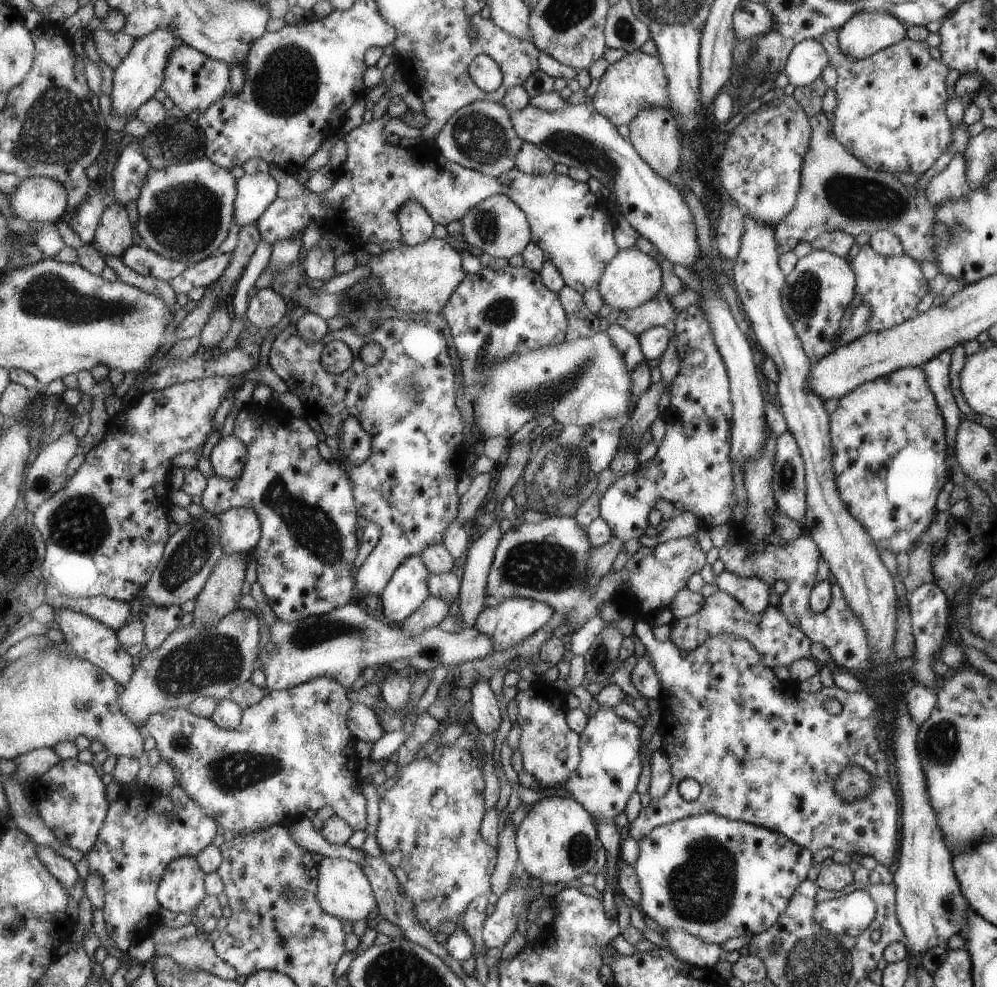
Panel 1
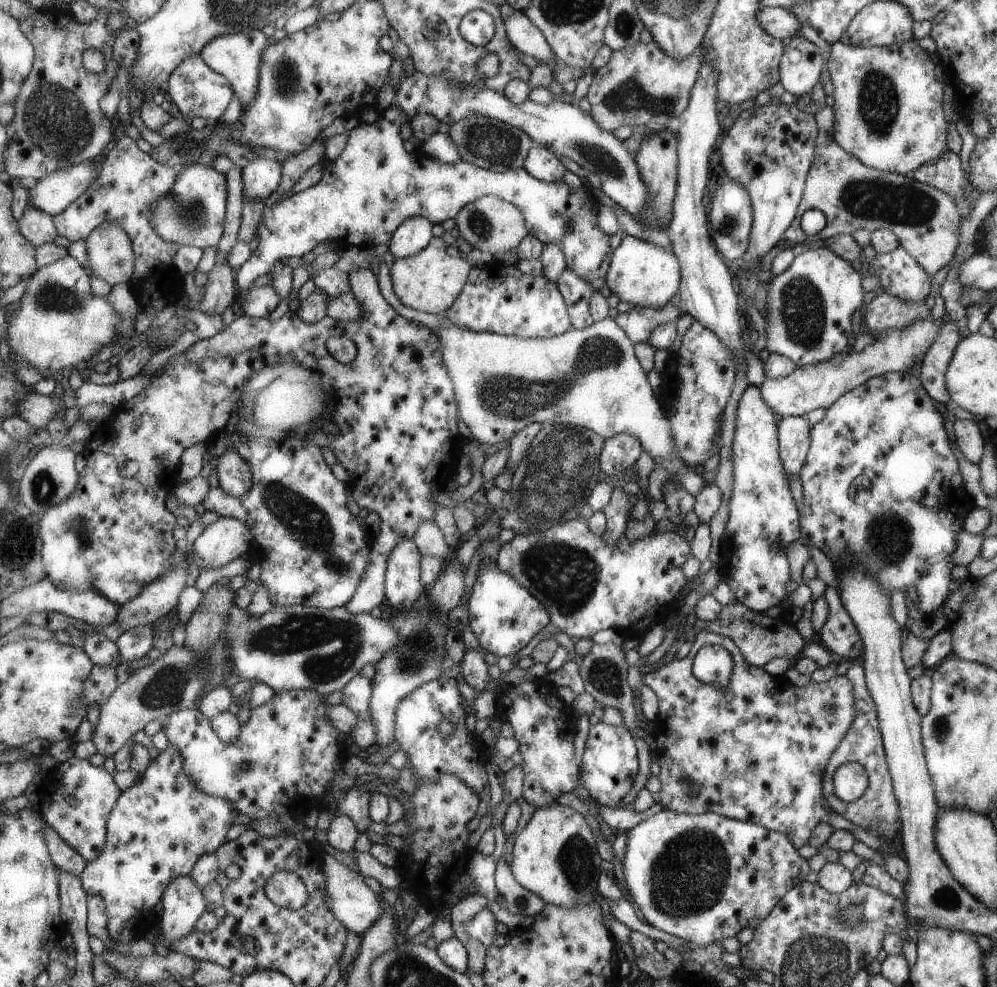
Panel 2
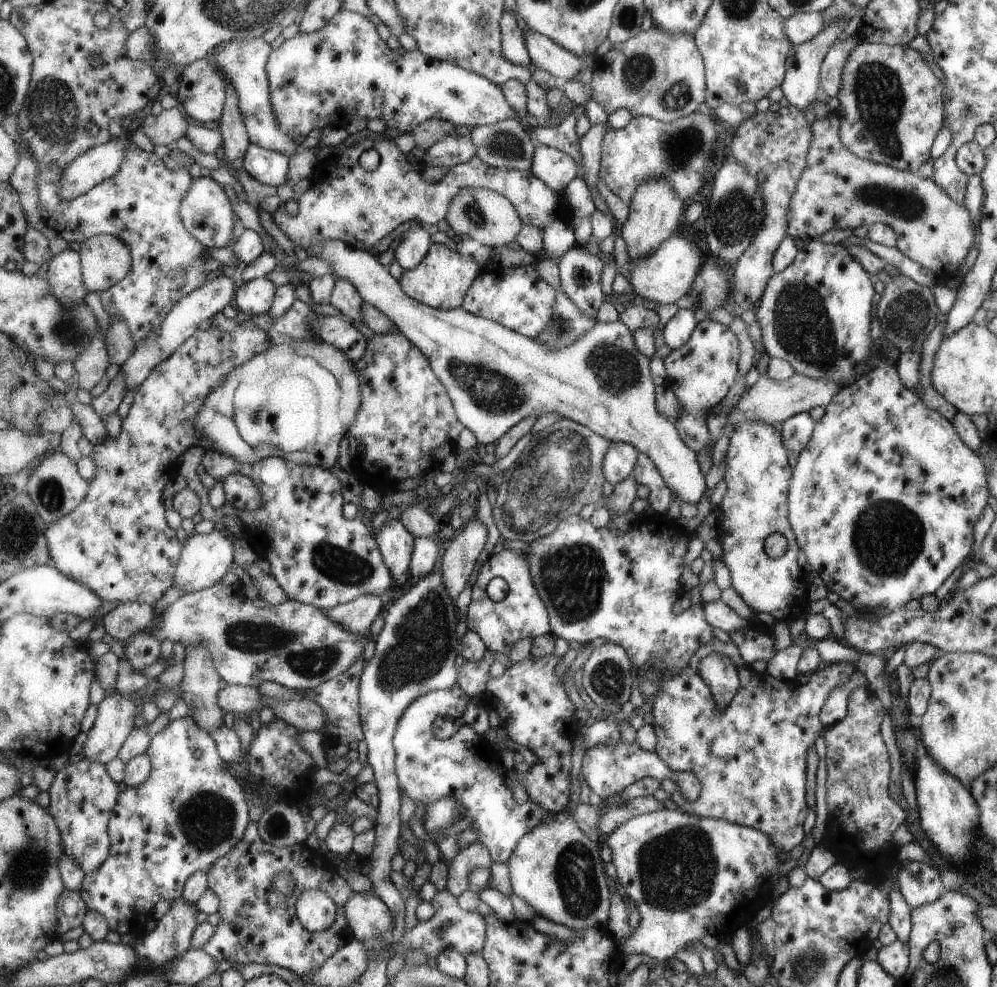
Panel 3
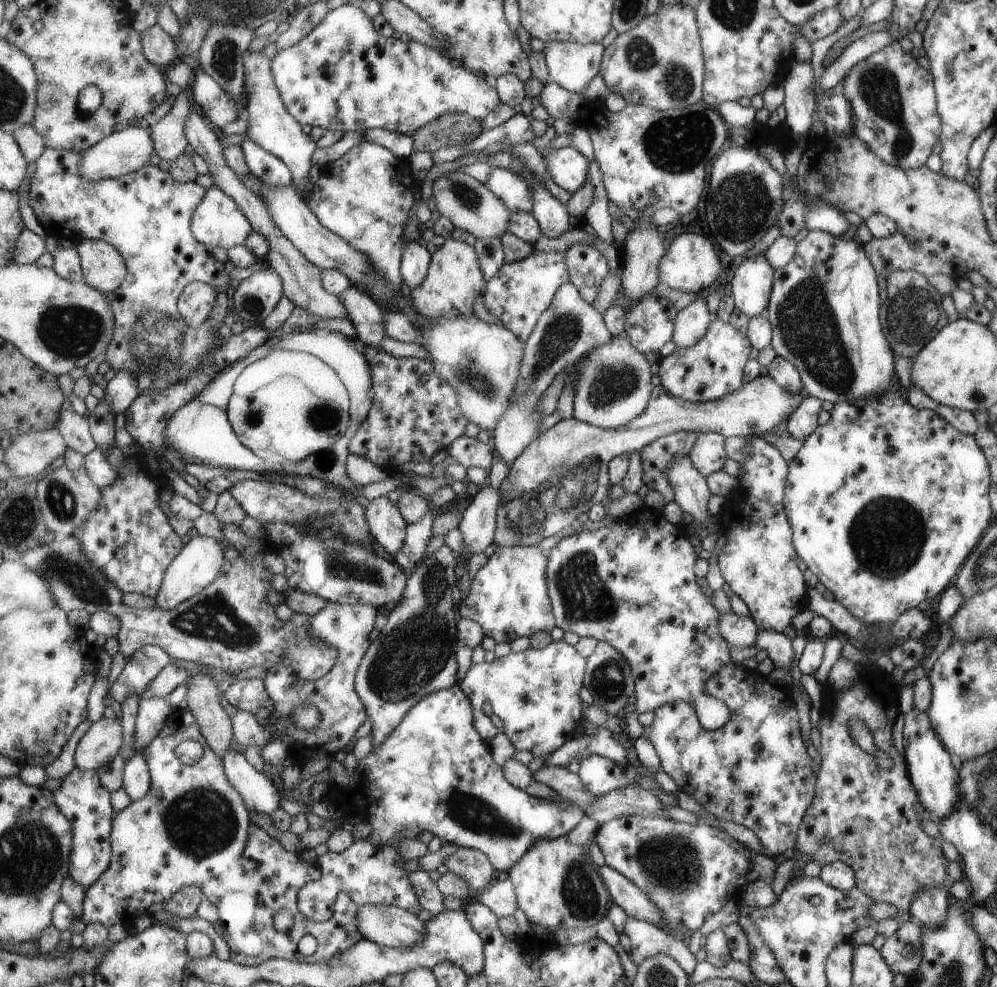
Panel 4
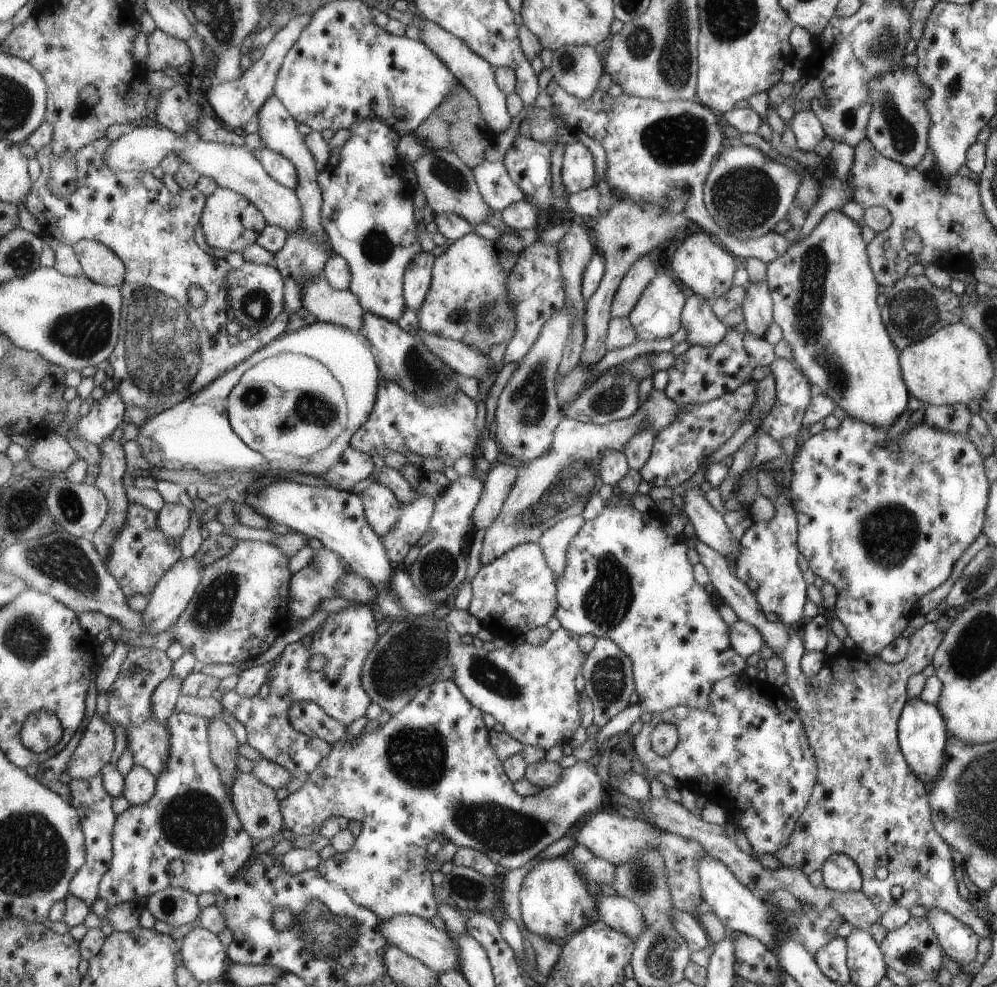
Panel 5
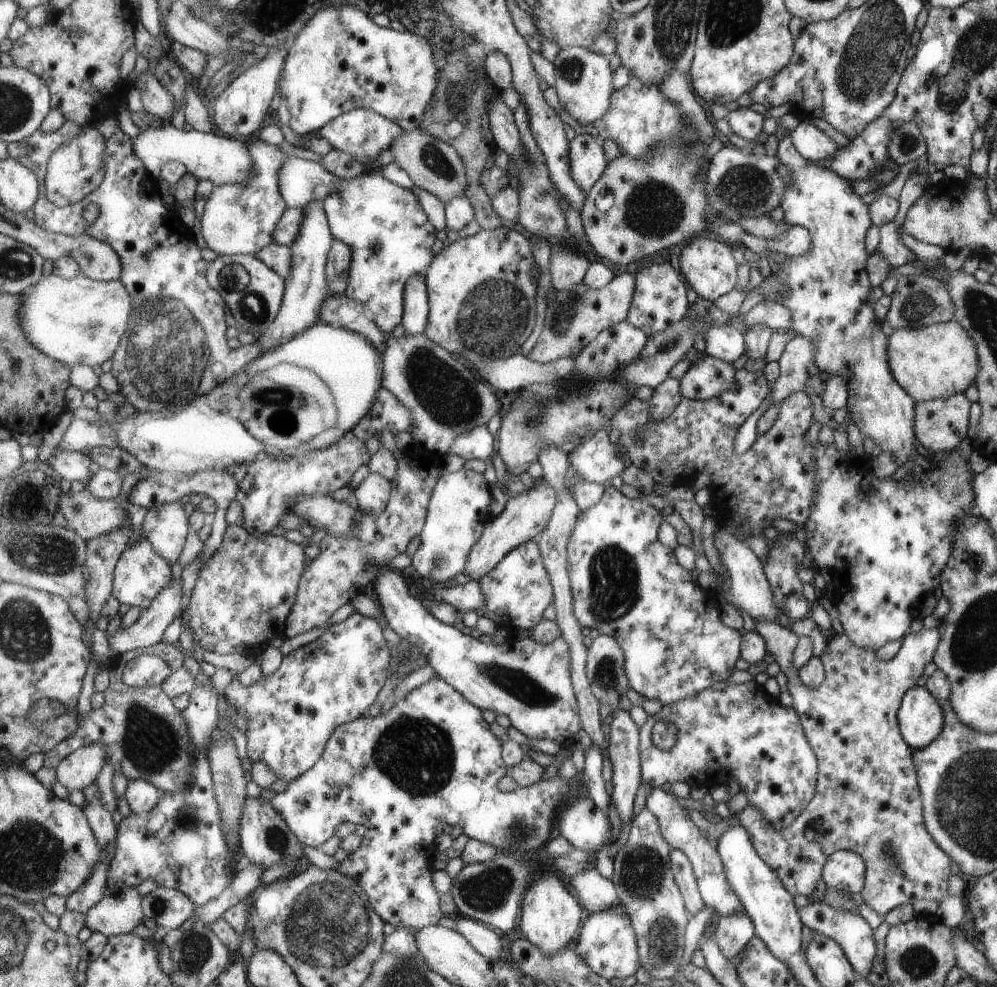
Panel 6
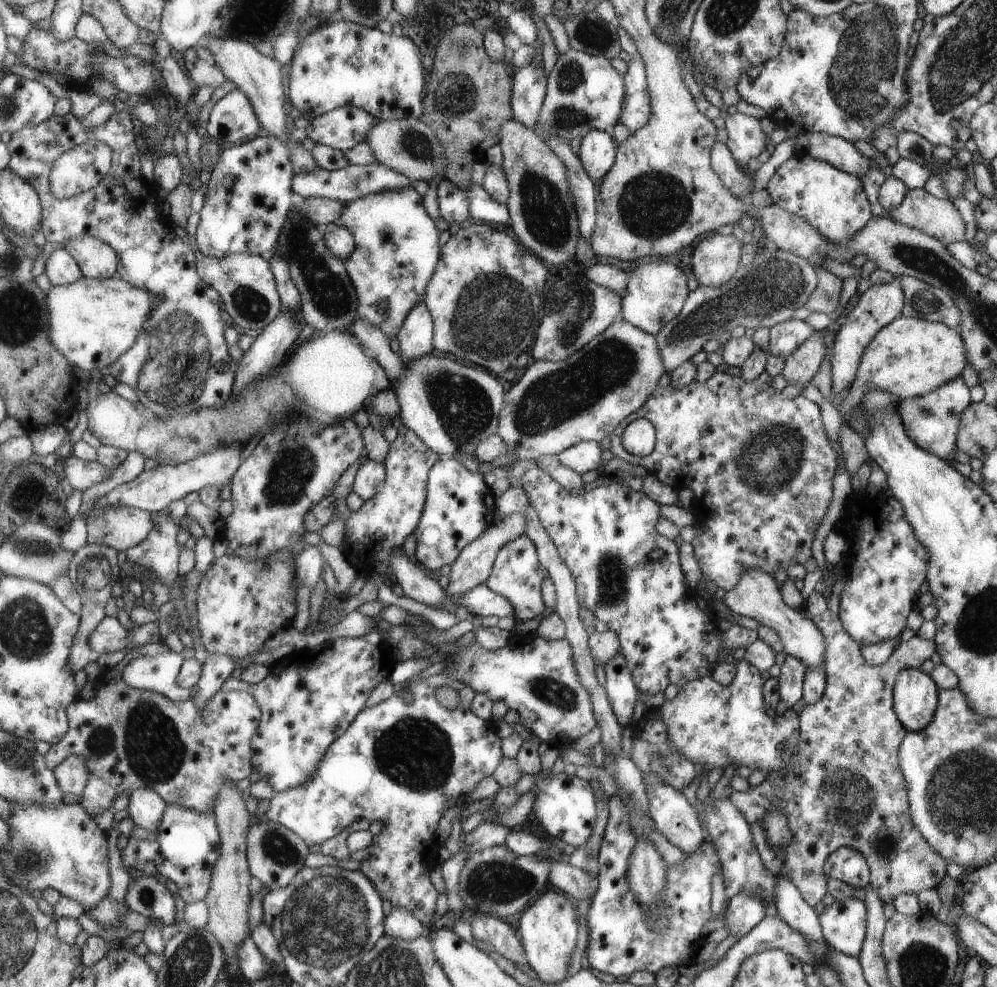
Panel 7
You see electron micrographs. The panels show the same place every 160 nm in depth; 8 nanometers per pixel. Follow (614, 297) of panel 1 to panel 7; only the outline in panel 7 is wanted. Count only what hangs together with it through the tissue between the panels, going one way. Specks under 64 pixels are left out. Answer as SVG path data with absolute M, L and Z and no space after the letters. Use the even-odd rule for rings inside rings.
M711 234L701 240L691 254L691 269L697 285L721 286L733 274L742 256L742 246L733 234Z

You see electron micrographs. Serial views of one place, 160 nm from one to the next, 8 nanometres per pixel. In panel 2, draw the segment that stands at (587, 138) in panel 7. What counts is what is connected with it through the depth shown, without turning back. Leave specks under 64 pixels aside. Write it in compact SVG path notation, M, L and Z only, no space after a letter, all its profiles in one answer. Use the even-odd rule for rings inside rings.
M539 144L528 150L522 167L533 178L545 182L558 181L565 170L557 156Z

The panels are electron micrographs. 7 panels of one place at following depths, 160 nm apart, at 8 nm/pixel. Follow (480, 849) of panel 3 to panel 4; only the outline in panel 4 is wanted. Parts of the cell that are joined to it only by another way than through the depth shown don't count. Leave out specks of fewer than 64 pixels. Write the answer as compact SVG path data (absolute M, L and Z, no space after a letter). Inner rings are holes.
M458 847L443 860L443 865L455 876L461 876L474 892L482 891L493 881L494 868L487 856L479 850Z

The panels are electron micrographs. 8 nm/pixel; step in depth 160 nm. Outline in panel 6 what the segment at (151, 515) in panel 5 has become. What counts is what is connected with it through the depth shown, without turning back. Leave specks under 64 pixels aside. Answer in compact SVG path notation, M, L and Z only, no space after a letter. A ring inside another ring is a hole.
M143 534L122 555L115 569L112 595L123 604L138 606L141 610L150 605L151 599L172 579L170 564L152 549Z

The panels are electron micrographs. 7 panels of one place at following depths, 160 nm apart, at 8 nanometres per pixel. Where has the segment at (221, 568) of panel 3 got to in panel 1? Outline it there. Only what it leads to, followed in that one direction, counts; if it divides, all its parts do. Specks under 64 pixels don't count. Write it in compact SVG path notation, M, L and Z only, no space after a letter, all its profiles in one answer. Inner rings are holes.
M235 507L218 514L218 541L223 555L248 554L260 537L260 522L249 507Z

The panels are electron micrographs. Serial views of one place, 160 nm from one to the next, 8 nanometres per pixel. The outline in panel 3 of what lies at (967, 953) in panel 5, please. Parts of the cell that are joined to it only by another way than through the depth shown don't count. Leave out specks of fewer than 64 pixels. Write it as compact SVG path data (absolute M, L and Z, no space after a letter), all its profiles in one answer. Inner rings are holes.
M923 861L901 865L896 874L896 886L911 909L936 901L944 892L938 871Z

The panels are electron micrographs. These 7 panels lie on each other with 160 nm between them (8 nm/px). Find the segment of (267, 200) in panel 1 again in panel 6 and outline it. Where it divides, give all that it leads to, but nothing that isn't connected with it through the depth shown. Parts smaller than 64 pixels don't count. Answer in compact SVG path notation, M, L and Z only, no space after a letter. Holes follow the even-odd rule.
M287 157L279 169L277 169L277 184L280 188L280 195L283 202L289 207L304 207L309 201L315 199L321 201L326 194L335 190L339 178L327 172L321 163L314 163L296 157Z

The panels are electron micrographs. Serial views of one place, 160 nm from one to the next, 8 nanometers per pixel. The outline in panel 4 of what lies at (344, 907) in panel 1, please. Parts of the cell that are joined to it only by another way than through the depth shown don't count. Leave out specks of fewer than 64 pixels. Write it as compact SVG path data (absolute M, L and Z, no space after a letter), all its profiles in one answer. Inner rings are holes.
M375 904L375 906L358 907L358 928L363 939L381 946L403 948L403 950L407 950L411 946L417 946L417 942L421 942L423 936L425 936L425 932L423 932L423 926L425 925L415 914L395 906Z

